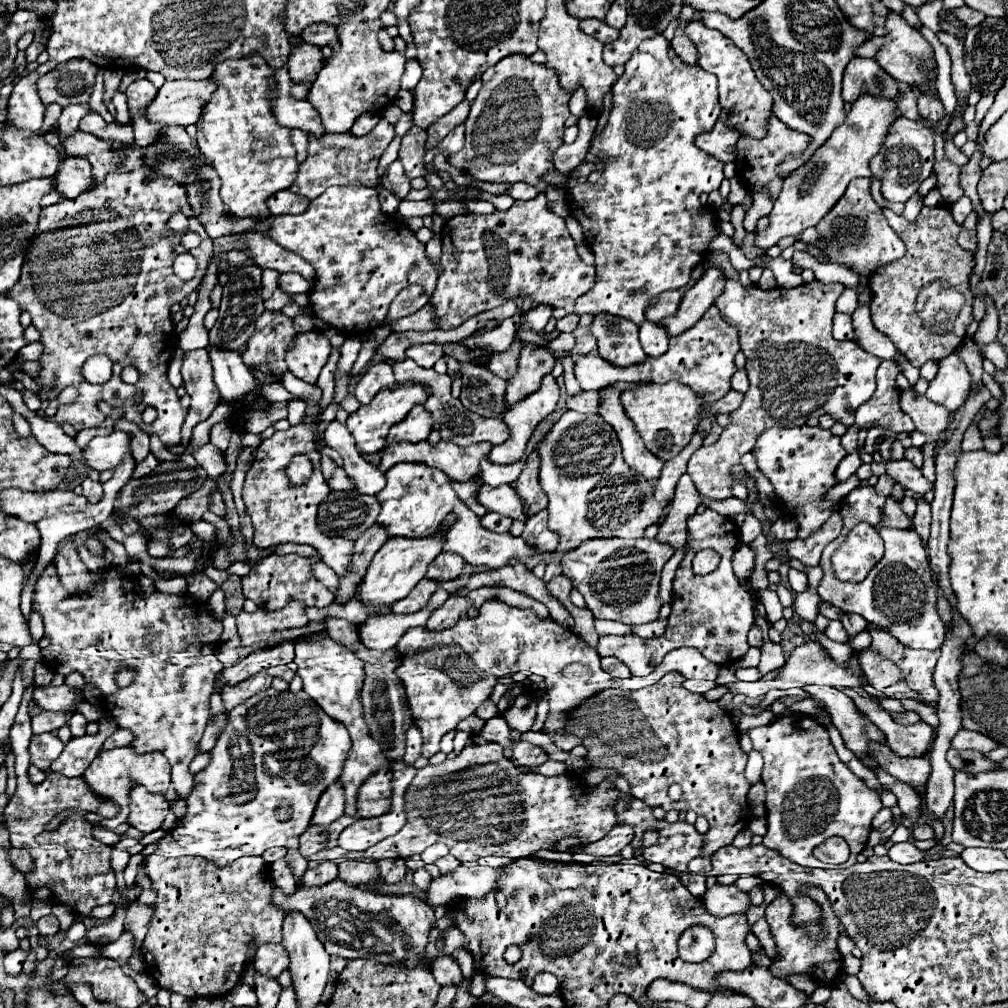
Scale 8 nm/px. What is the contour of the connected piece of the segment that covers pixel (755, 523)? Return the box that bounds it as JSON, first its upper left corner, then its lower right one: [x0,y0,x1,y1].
[740,515,762,545]

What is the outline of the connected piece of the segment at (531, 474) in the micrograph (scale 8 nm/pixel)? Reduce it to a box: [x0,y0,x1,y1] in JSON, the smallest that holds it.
[514,439,548,515]

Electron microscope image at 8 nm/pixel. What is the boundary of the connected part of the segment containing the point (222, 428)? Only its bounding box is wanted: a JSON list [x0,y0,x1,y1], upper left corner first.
[210,420,232,452]

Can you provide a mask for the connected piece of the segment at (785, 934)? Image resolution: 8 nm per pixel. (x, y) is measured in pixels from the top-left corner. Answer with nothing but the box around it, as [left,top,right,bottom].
[766,887,842,987]

